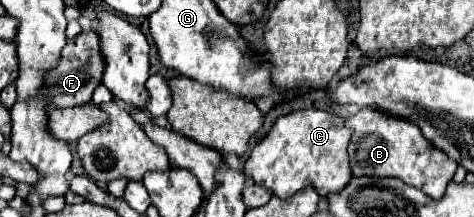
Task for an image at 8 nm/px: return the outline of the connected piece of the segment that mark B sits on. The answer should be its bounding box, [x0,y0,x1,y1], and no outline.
[346,107,458,199]

